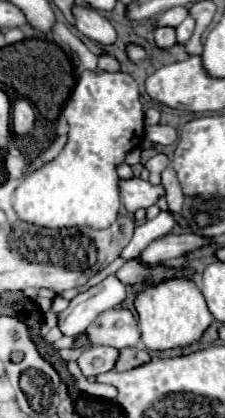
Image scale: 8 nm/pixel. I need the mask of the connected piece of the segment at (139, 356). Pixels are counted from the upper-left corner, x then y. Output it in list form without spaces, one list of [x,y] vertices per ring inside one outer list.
[[[132,347],[132,349],[122,349],[118,359],[116,359],[116,367],[114,371],[126,371],[126,369],[132,369],[132,367],[138,367],[142,363],[146,363],[150,359],[148,351],[142,347]]]

